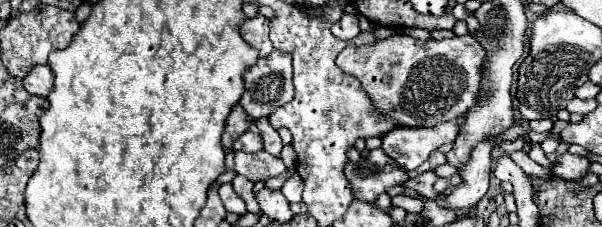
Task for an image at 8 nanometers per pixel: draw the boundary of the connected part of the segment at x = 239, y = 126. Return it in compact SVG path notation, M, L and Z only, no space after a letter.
M236 104L226 120L226 130L224 130L224 136L222 136L222 146L224 150L232 150L232 142L240 136L240 132L246 132L250 128L250 124L254 124L254 120L244 114L244 108L242 104Z

